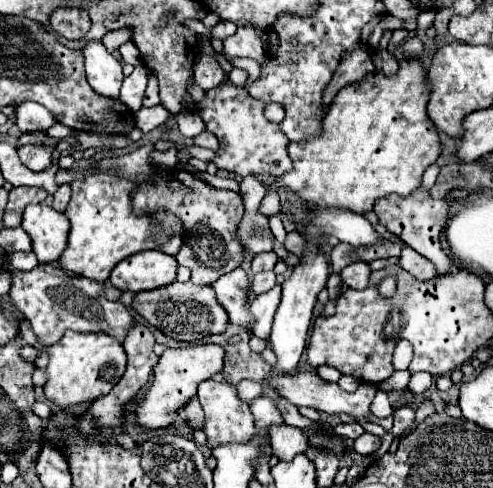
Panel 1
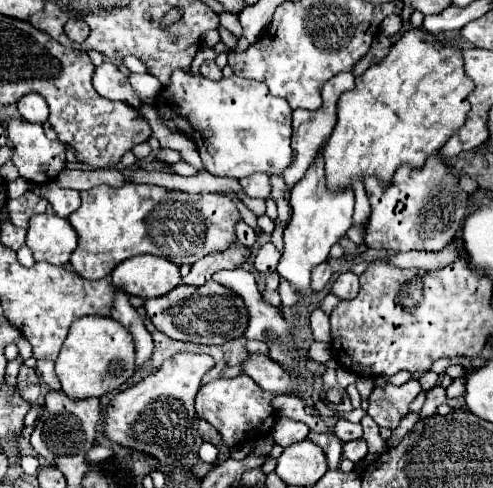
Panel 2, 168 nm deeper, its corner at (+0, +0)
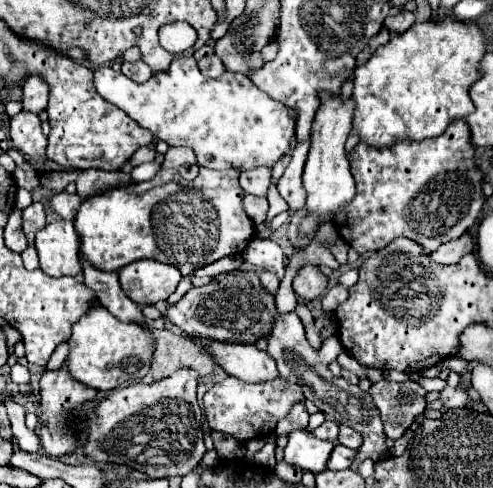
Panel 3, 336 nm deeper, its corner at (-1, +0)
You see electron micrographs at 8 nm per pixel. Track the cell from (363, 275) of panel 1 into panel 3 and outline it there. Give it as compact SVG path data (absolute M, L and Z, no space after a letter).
M335 284L333 288L329 288L329 292L323 296L323 308L325 310L335 310L339 304L343 304L349 298L349 288L345 288L343 284Z

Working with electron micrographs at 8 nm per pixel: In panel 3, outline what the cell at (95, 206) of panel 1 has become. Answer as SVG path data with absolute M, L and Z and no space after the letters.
M169 148L165 154L165 162L161 164L161 172L155 178L135 183L133 186L109 188L101 194L85 198L73 220L75 230L81 238L81 256L97 270L121 270L129 262L135 262L141 258L153 258L163 264L171 264L179 268L181 274L187 276L195 268L211 264L223 256L241 254L245 246L249 244L249 240L253 238L255 226L241 206L241 198L245 196L245 192L239 186L239 172L205 168L205 170L199 170L199 176L195 180L183 180L179 176L179 166L183 164L195 164L193 150Z

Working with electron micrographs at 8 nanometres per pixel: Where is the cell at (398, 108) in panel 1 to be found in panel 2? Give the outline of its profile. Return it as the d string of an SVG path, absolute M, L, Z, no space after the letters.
M410 28L402 34L398 42L392 44L388 56L382 62L372 64L362 76L356 78L356 88L344 92L338 100L338 124L324 144L326 160L326 184L330 190L350 188L358 178L378 176L382 182L390 182L396 168L410 162L420 168L428 156L438 152L446 140L462 126L466 114L470 112L468 94L474 90L474 82L464 72L462 48L452 44L440 44L434 34L424 28Z

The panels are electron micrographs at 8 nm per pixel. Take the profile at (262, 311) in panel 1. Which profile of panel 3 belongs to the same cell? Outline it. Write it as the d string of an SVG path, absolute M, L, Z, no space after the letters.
M263 272L261 276L259 276L259 280L261 280L261 286L269 292L269 294L277 294L277 290L279 290L279 278L275 276L275 274L271 274L271 272Z

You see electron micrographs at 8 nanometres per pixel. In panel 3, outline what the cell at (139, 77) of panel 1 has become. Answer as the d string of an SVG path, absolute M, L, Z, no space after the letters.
M141 60L139 62L123 62L123 74L129 76L131 80L139 82L139 84L143 84L143 82L147 82L151 78L151 70Z

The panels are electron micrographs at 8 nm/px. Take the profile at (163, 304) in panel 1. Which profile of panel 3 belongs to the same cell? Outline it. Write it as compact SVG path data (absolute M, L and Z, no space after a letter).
M255 272L219 274L211 284L203 288L191 288L177 304L169 304L163 318L189 338L255 344L261 336L269 334L271 320L277 312L275 298L265 290L261 308L261 290L263 288L259 286L259 276Z

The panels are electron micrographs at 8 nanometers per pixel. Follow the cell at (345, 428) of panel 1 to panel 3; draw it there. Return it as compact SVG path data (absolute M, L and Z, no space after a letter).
M339 424L339 444L347 448L359 448L361 442L363 442L363 436L357 430L353 430L347 424Z

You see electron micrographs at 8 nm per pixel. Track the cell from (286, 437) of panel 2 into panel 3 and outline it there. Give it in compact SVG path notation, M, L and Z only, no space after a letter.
M299 402L289 410L289 414L283 420L279 420L275 434L277 436L289 436L295 430L307 430L307 418L309 418L309 414L303 408L303 402Z

